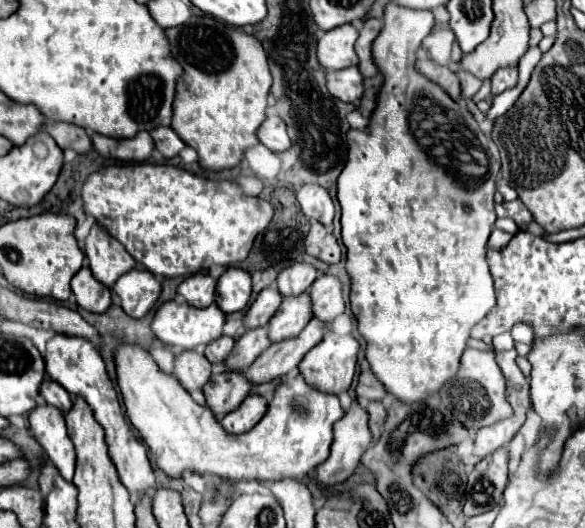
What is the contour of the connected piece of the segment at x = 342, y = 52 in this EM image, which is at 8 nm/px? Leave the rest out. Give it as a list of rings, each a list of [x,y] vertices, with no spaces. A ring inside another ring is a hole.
[[[342,24],[324,32],[318,40],[316,56],[318,62],[326,70],[340,70],[358,64],[358,56],[354,52],[354,42],[358,38],[358,28],[354,24]]]

